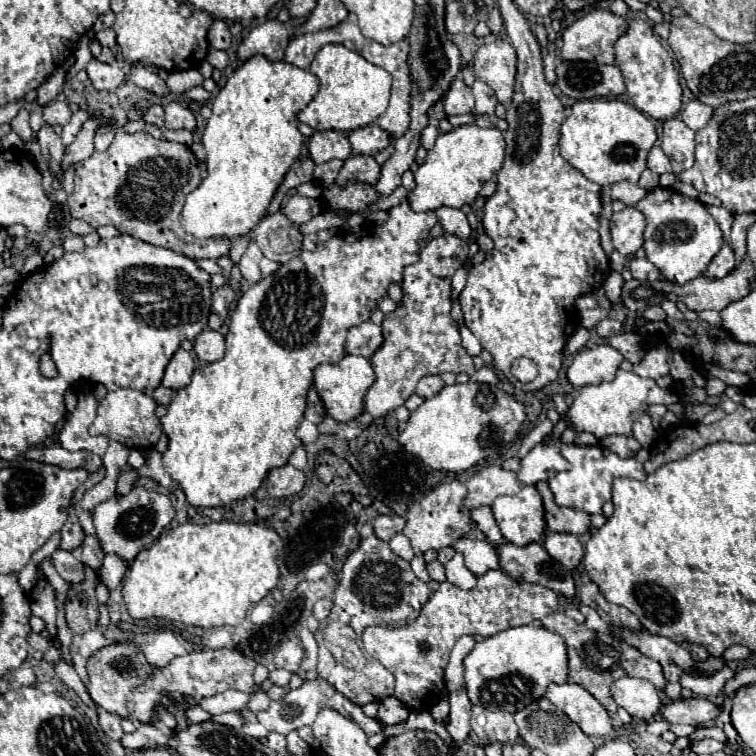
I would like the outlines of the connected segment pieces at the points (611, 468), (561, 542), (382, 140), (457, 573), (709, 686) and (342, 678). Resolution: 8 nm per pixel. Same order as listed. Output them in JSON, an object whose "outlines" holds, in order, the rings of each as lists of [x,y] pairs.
{"outlines":[[[[562,444],[562,456],[570,462],[570,470],[556,474],[548,480],[550,490],[558,506],[572,506],[576,510],[584,510],[588,514],[600,514],[602,504],[612,496],[612,480],[618,476],[644,480],[646,472],[644,466],[636,458],[620,458],[604,446],[568,446]]],[[[548,532],[544,540],[544,548],[554,560],[564,564],[564,568],[568,570],[574,570],[582,562],[582,556],[584,556],[584,548],[574,534]]],[[[370,124],[370,126],[350,132],[348,140],[352,146],[352,156],[358,156],[358,154],[374,156],[390,144],[388,134],[384,130],[380,130],[376,124]]],[[[456,552],[452,560],[446,564],[446,580],[456,584],[462,590],[470,590],[476,586],[476,574],[472,574],[464,564],[464,554]]],[[[724,666],[720,672],[716,672],[714,676],[702,676],[702,678],[694,678],[684,674],[680,680],[682,688],[690,688],[696,696],[720,696],[724,684],[734,676],[734,672]]],[[[324,646],[318,654],[318,666],[308,672],[308,676],[328,680],[354,704],[380,702],[388,696],[394,696],[394,676],[380,662],[366,661],[360,670],[352,670],[344,664],[342,668]]]]}

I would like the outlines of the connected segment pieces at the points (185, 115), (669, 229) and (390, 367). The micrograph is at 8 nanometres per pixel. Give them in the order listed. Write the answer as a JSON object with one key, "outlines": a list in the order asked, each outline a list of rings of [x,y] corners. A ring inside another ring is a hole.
{"outlines":[[[[170,102],[164,106],[166,114],[164,114],[164,126],[168,130],[178,130],[178,128],[186,128],[186,130],[194,131],[196,129],[196,119],[192,110],[187,106],[182,106],[178,102]]],[[[658,186],[650,190],[634,208],[640,210],[646,218],[644,252],[646,258],[658,268],[662,280],[686,284],[688,280],[702,276],[710,260],[720,252],[724,244],[722,230],[706,210],[706,206],[702,206],[702,202],[698,200],[678,194],[674,188]]],[[[442,234],[440,238],[430,240],[416,264],[404,268],[402,300],[396,310],[384,316],[382,336],[384,344],[374,352],[370,364],[376,372],[376,380],[364,396],[364,412],[374,420],[384,418],[390,410],[402,406],[410,394],[414,394],[416,384],[422,376],[442,374],[442,372],[466,372],[474,374],[472,356],[460,342],[458,324],[452,318],[452,298],[450,298],[450,280],[452,274],[464,264],[468,256],[468,242],[464,238]]]]}

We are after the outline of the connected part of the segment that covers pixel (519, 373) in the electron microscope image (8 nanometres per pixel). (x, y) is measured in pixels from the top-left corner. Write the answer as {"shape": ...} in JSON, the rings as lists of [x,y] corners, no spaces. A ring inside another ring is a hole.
{"shape":[[[520,358],[512,364],[512,374],[520,382],[532,382],[536,376],[536,364],[532,364],[532,360],[528,360],[528,358]]]}

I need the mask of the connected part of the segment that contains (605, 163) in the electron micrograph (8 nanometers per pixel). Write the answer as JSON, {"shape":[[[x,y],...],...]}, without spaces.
{"shape":[[[618,98],[578,100],[560,130],[560,154],[590,182],[602,188],[614,182],[638,182],[646,170],[646,158],[656,142],[656,128],[646,114]]]}

